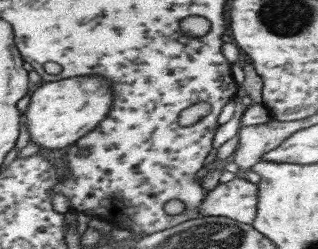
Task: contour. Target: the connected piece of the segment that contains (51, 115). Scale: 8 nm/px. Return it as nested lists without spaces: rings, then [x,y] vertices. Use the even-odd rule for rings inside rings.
[[[77,76],[53,83],[45,83],[39,89],[33,91],[29,107],[25,111],[27,119],[27,133],[29,133],[29,142],[35,142],[40,148],[61,149],[71,145],[76,139],[91,131],[101,119],[105,119],[105,113],[111,107],[111,91],[109,83],[99,76]]]

